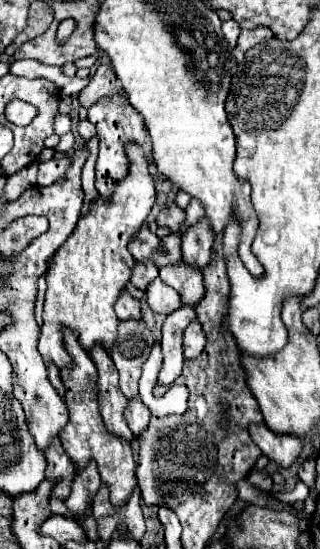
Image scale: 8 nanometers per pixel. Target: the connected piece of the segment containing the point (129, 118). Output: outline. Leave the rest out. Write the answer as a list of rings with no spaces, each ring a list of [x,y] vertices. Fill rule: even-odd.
[[[123,89],[111,97],[99,99],[91,109],[87,117],[97,127],[99,137],[99,157],[97,157],[97,175],[95,175],[95,189],[101,197],[109,199],[113,189],[119,181],[123,181],[129,173],[129,159],[125,155],[125,143],[135,141],[139,145],[147,139],[147,129],[143,125],[143,117],[129,105],[129,97],[125,97]]]

